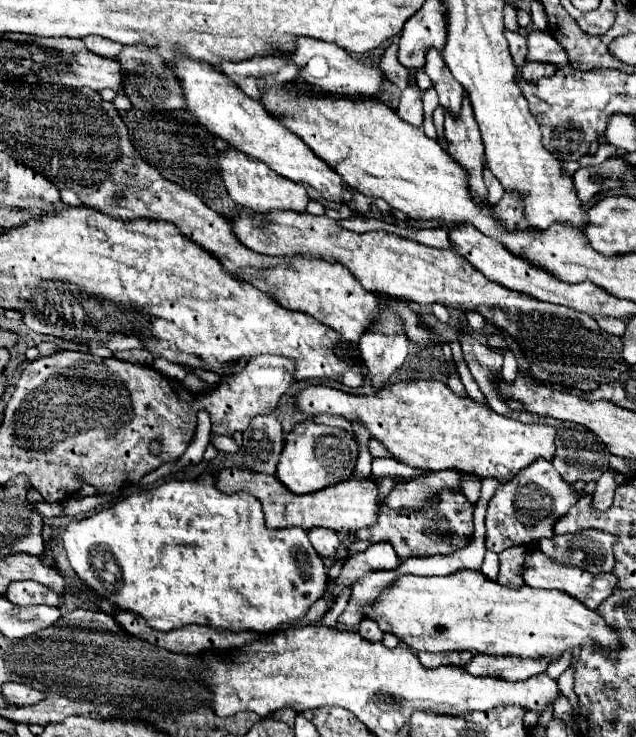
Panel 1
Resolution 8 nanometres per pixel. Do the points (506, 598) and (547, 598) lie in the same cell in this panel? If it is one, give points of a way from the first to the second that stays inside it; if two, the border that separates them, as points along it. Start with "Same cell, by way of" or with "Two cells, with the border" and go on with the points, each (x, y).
Same cell, by way of (527, 595)

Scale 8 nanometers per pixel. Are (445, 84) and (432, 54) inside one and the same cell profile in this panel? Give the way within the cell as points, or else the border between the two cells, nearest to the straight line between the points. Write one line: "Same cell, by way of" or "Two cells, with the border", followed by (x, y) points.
Same cell, by way of (443, 79)

